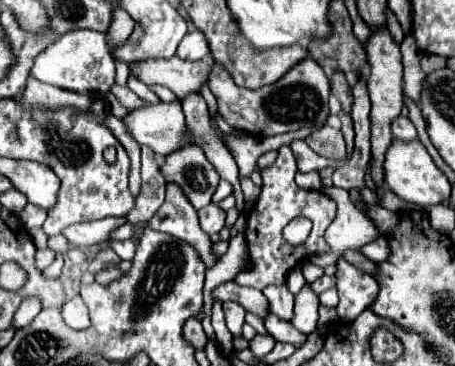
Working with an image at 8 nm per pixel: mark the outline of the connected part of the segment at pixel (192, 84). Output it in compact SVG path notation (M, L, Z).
M178 56L172 58L146 58L140 62L128 64L130 72L144 82L146 86L166 86L170 88L180 100L186 94L200 92L200 86L208 82L210 66L202 60L190 62Z

